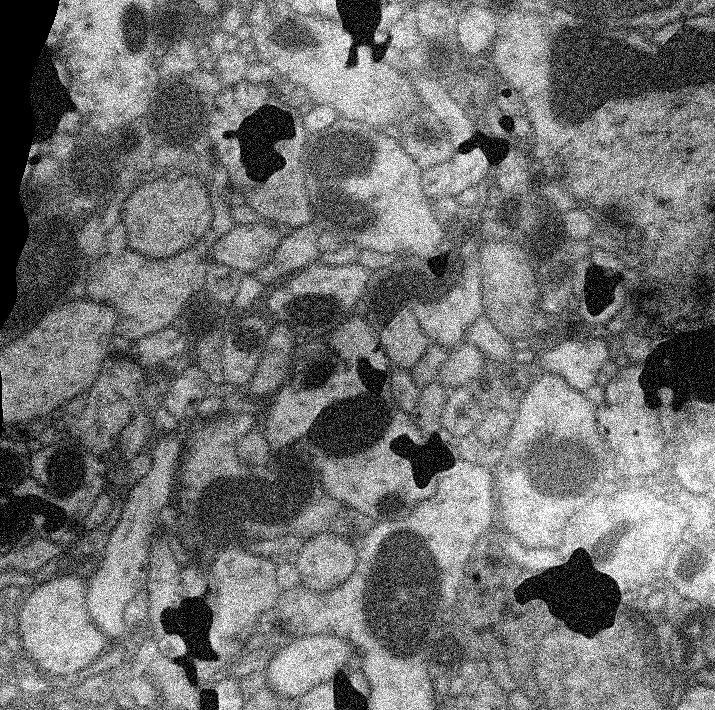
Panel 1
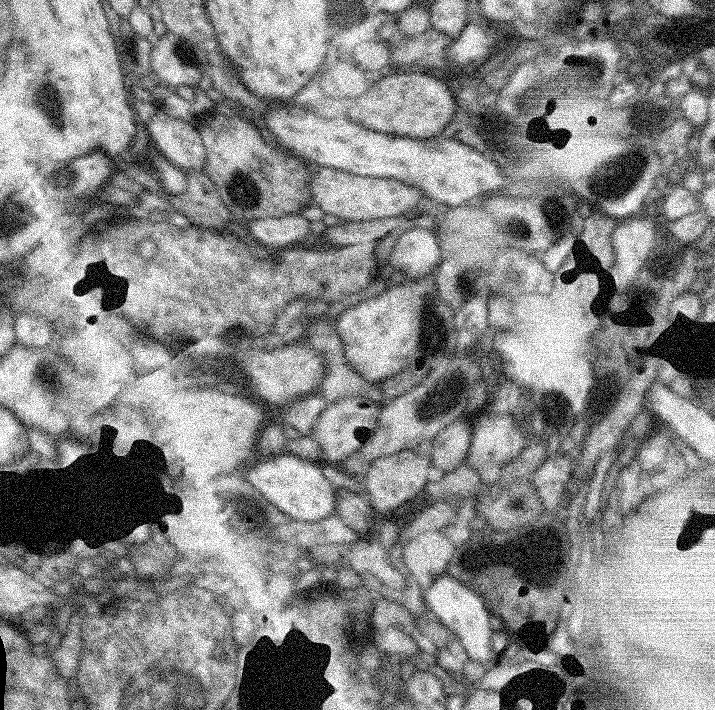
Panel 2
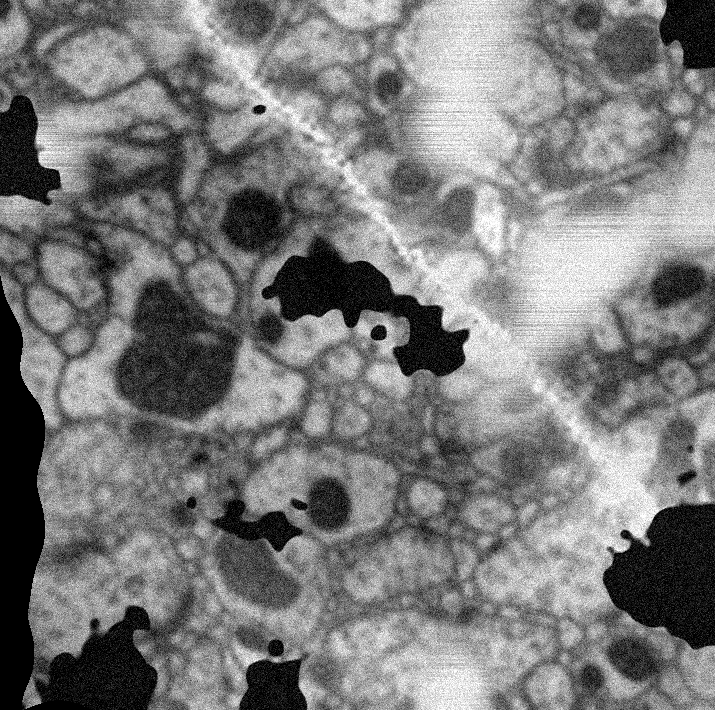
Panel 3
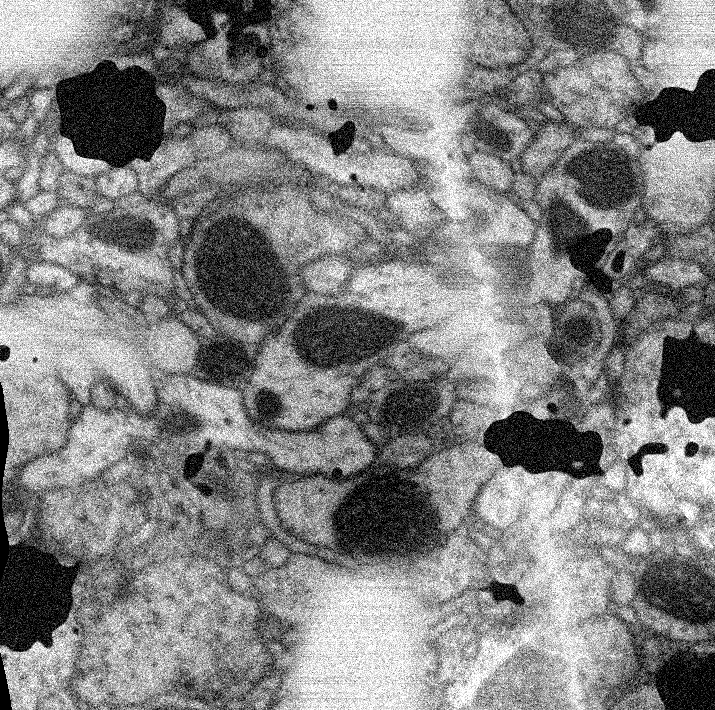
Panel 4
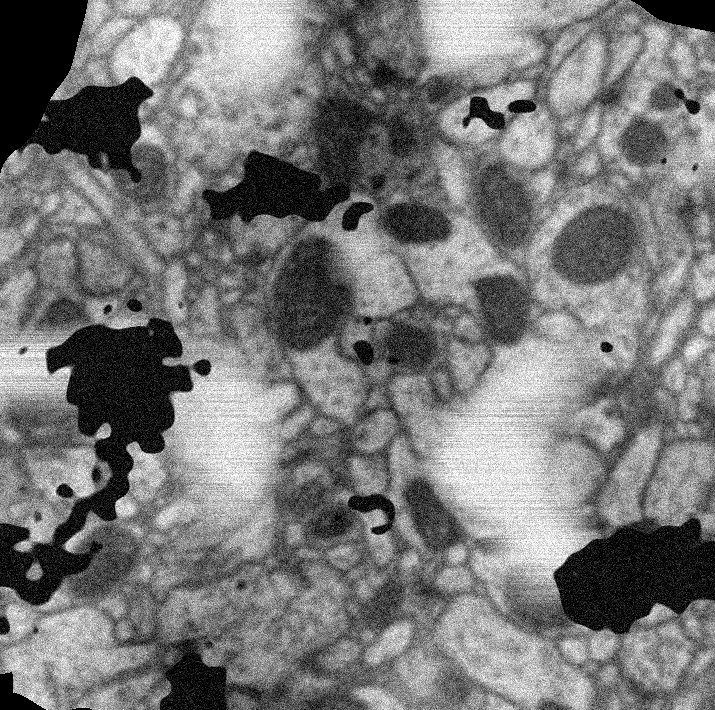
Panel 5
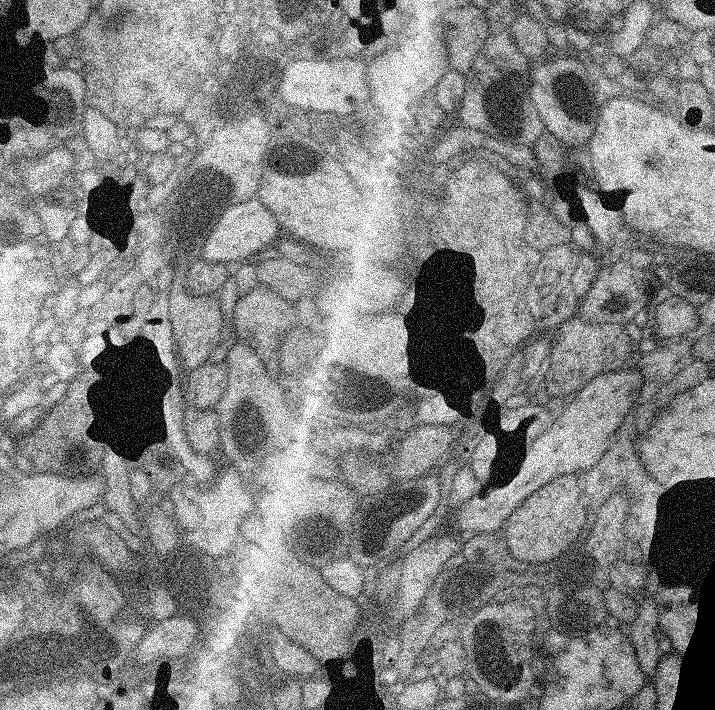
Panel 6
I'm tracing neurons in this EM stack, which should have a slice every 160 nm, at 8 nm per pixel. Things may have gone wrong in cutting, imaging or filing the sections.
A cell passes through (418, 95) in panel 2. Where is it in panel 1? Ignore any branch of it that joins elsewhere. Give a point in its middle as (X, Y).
(163, 216)

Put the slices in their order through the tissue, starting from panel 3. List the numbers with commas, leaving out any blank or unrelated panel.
3, 1, 4, 5, 6, 2

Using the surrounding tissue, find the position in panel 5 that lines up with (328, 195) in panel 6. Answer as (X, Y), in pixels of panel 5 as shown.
(448, 244)

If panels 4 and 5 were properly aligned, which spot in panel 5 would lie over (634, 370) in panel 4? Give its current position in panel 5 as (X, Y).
(283, 575)

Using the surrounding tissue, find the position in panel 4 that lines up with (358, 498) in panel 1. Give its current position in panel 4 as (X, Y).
(260, 362)

